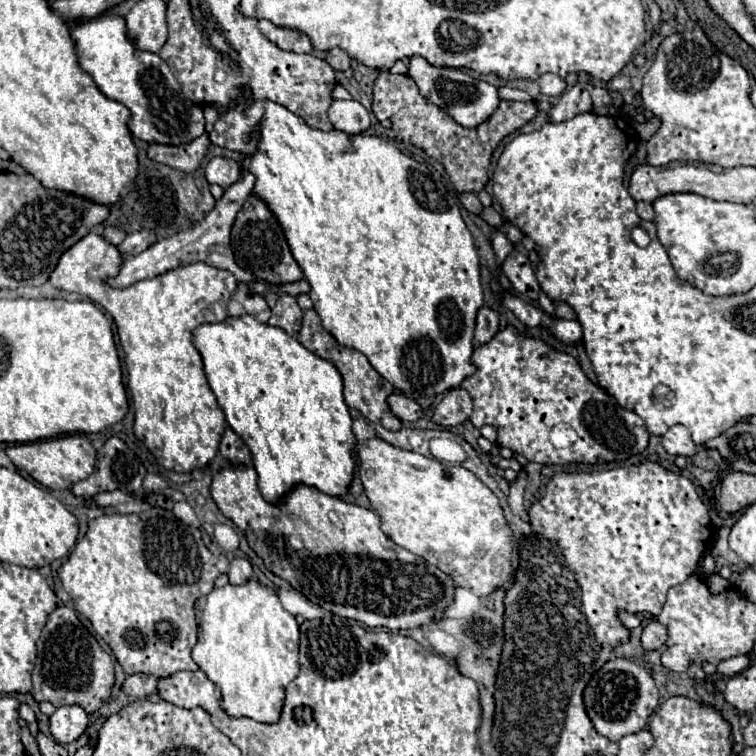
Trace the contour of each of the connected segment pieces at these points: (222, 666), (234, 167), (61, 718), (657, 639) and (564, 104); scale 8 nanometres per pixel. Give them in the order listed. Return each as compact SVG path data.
M256 578L247 580L241 586L227 584L223 588L215 588L211 594L201 596L195 602L195 616L199 626L199 640L193 648L193 660L199 670L207 674L211 682L221 688L223 708L231 716L247 716L257 722L277 722L283 708L285 688L299 674L299 639L300 629L297 620L285 612L279 602L279 594L271 586L259 584Z
M213 158L205 168L205 178L209 184L229 188L241 178L241 166L229 158Z
M61 706L49 718L49 730L59 744L71 744L85 732L87 722L89 718L81 706Z
M653 620L649 626L645 626L643 636L641 636L641 644L643 644L645 652L661 650L663 644L665 644L665 640L667 640L667 630L665 630L663 624L659 624L657 620Z
M573 86L567 92L563 92L563 96L559 98L559 102L551 108L549 112L549 122L565 122L577 114L589 112L591 110L591 98L589 92L583 86Z

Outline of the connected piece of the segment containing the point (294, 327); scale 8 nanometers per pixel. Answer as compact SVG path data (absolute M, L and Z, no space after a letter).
M283 294L273 308L273 316L269 318L269 324L285 330L289 336L297 336L297 332L301 330L301 318L303 318L303 310L299 308L297 300L289 294Z

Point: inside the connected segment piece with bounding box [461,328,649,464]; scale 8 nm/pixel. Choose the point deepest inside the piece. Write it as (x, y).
(522, 387)

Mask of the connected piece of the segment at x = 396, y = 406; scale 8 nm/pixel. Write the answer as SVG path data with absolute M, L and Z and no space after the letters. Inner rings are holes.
M403 394L389 396L389 406L403 422L415 422L415 420L423 418L421 406L413 398L405 398Z

